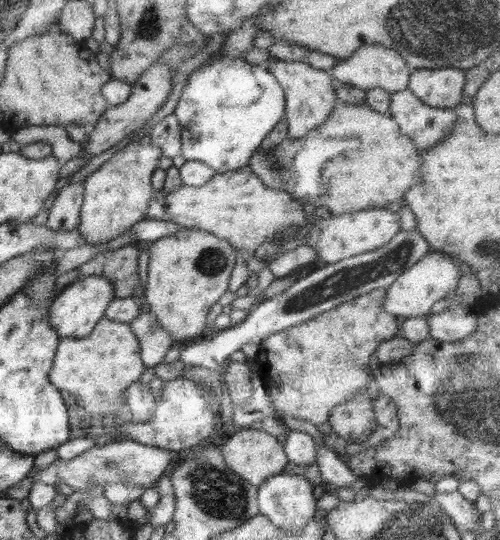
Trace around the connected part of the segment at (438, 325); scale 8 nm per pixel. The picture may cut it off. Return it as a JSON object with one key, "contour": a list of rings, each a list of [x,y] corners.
{"contour":[[[454,305],[443,313],[428,316],[429,334],[441,342],[453,342],[476,331],[478,318],[467,305]]]}

